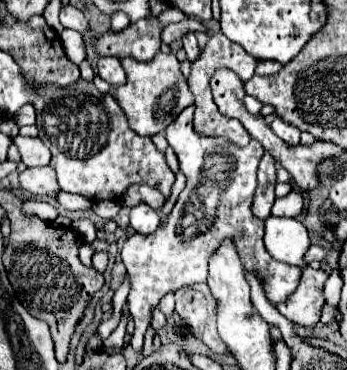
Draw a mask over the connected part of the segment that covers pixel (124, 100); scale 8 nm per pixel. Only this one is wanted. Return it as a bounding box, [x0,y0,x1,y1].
[114,53,194,137]

